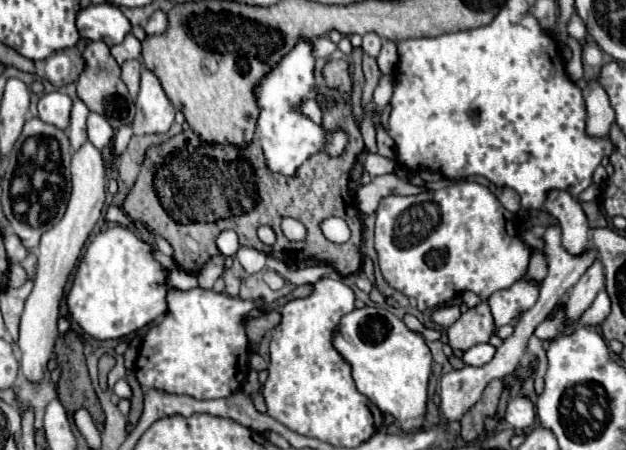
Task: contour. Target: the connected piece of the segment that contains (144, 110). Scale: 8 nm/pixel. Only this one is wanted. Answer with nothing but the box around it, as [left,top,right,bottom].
[115,71,175,151]

